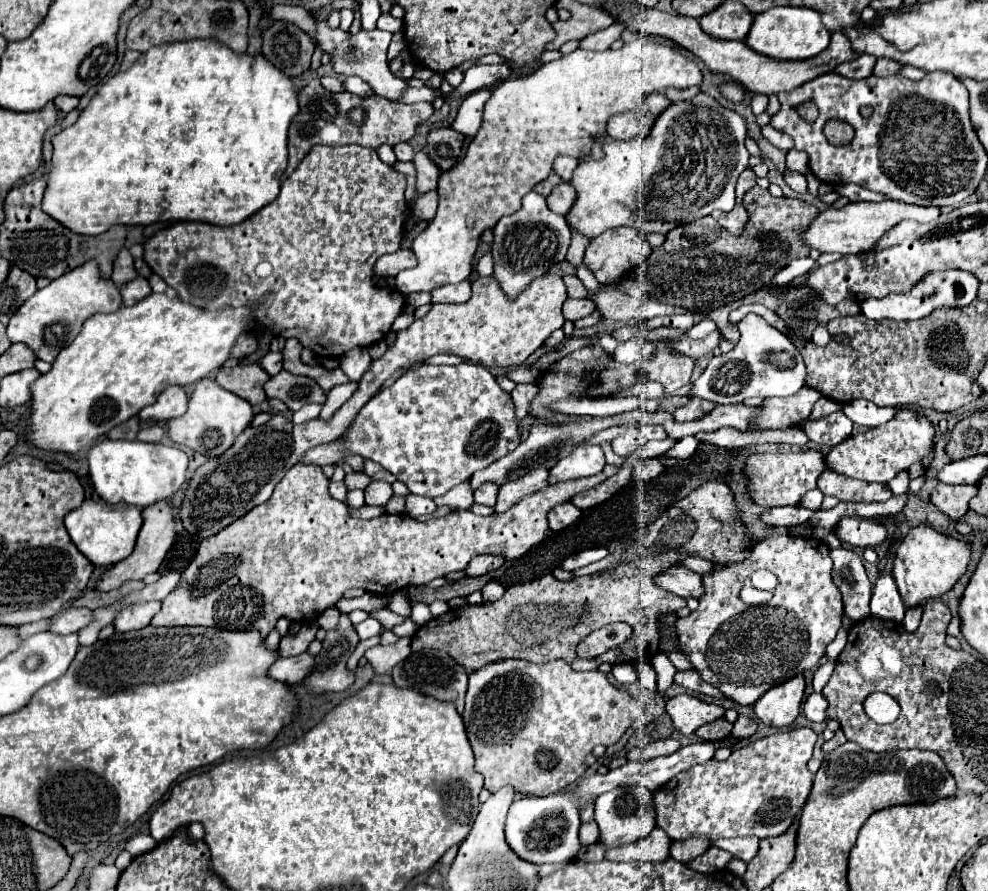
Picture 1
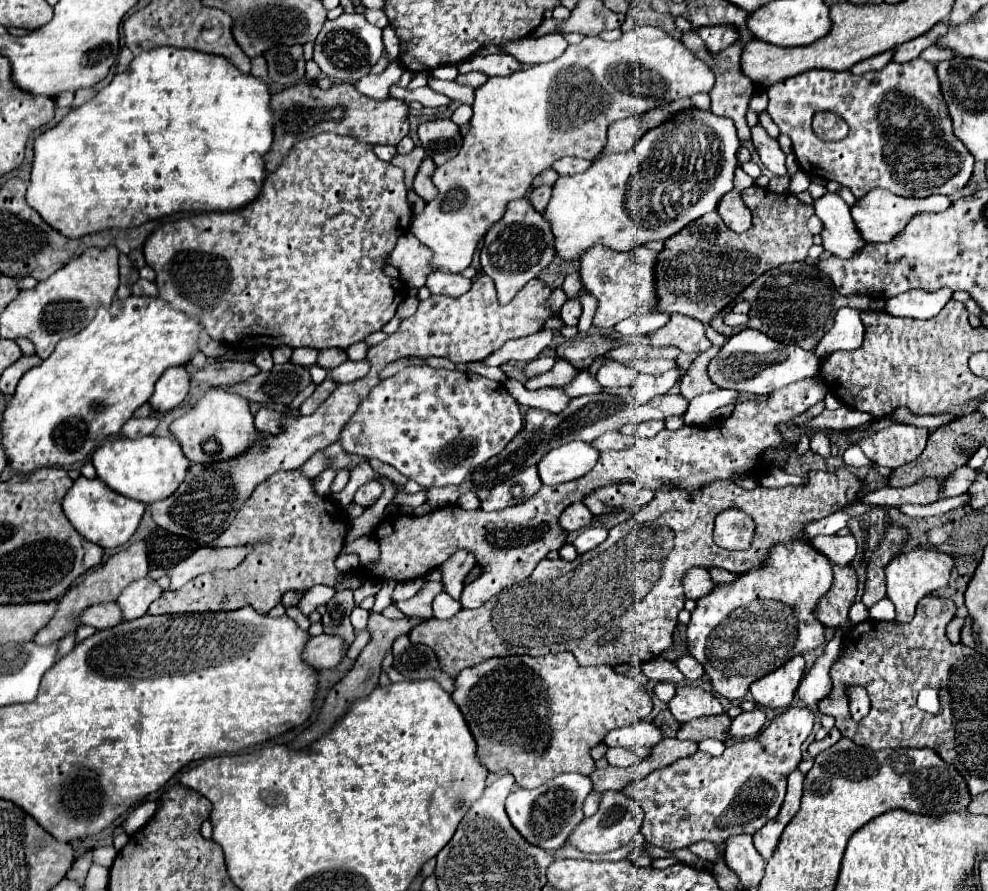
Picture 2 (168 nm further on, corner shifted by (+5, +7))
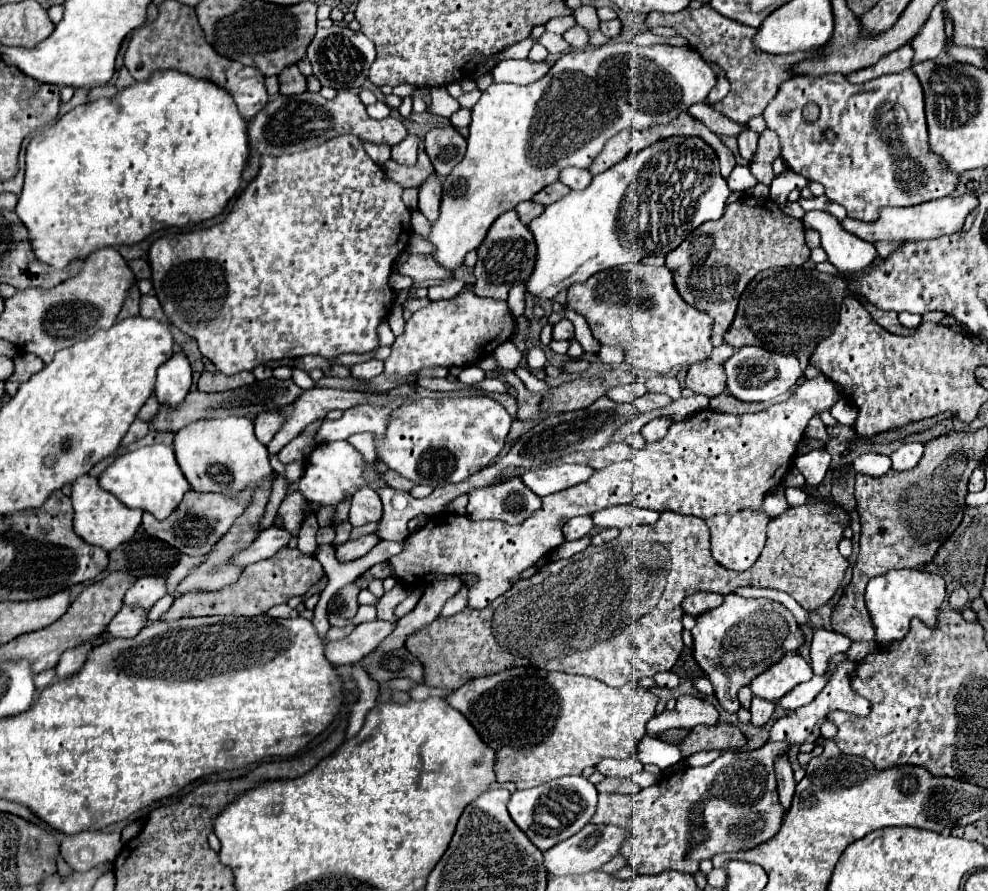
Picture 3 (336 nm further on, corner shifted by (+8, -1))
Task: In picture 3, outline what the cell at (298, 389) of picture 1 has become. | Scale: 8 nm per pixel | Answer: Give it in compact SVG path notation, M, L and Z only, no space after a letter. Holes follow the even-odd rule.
M270 377L266 381L256 381L252 385L224 391L224 393L202 393L202 391L192 391L186 395L186 399L176 405L176 407L160 407L158 415L152 419L152 427L158 431L172 431L176 433L178 429L186 427L190 421L196 419L206 419L206 417L228 417L228 415L244 415L244 417L256 417L262 411L278 411L282 405L288 405L290 401L296 401L304 389L300 389L292 379L276 379Z

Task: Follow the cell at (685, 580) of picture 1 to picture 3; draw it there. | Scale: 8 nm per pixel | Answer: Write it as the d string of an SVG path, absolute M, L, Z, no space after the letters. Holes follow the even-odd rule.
M698 591L698 593L692 593L690 597L686 597L682 601L682 609L688 613L688 615L700 615L702 611L708 611L708 609L714 609L722 603L722 595L718 593L710 593L710 591Z

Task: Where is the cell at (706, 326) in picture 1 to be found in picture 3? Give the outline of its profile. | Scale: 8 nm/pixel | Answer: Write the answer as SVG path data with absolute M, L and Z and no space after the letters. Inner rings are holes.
M634 263L634 265L622 265L622 267L596 273L586 283L574 283L568 289L568 305L580 315L584 315L598 343L606 343L606 345L622 343L626 349L626 363L634 365L636 369L662 375L672 367L688 367L692 363L698 363L706 359L712 351L710 317L686 305L682 297L678 297L678 291L674 289L670 271L666 267Z

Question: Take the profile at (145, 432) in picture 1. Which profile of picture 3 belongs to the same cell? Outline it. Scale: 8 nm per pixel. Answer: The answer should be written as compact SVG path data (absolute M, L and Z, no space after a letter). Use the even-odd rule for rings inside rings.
M136 419L136 421L130 425L128 433L124 435L124 439L122 439L122 447L128 447L130 443L134 443L134 441L138 441L138 439L146 437L146 433L148 433L148 431L150 431L150 425L148 425L146 421Z

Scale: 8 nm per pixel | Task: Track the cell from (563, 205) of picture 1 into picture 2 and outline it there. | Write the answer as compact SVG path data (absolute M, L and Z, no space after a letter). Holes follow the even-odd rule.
M539 187L539 189L531 189L531 193L527 195L529 203L533 209L537 209L539 213L545 211L549 199L551 199L551 187Z

